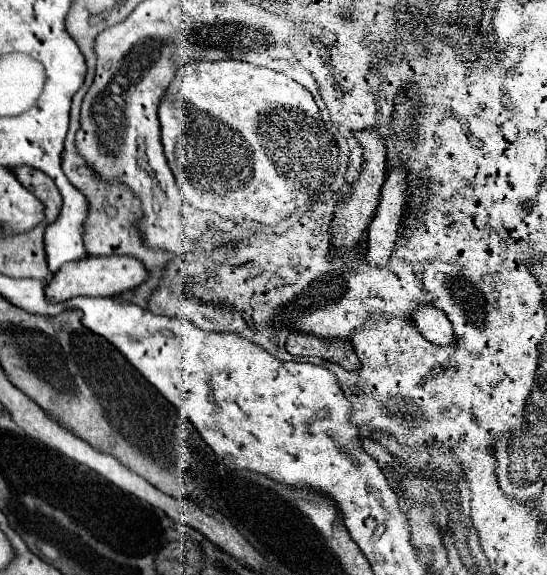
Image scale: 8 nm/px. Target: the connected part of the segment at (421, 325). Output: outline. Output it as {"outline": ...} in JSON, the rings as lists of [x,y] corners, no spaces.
{"outline":[[[421,305],[415,311],[413,321],[421,335],[435,345],[451,345],[455,341],[455,333],[451,321],[447,321],[447,315],[439,309],[433,309],[431,305]]]}

